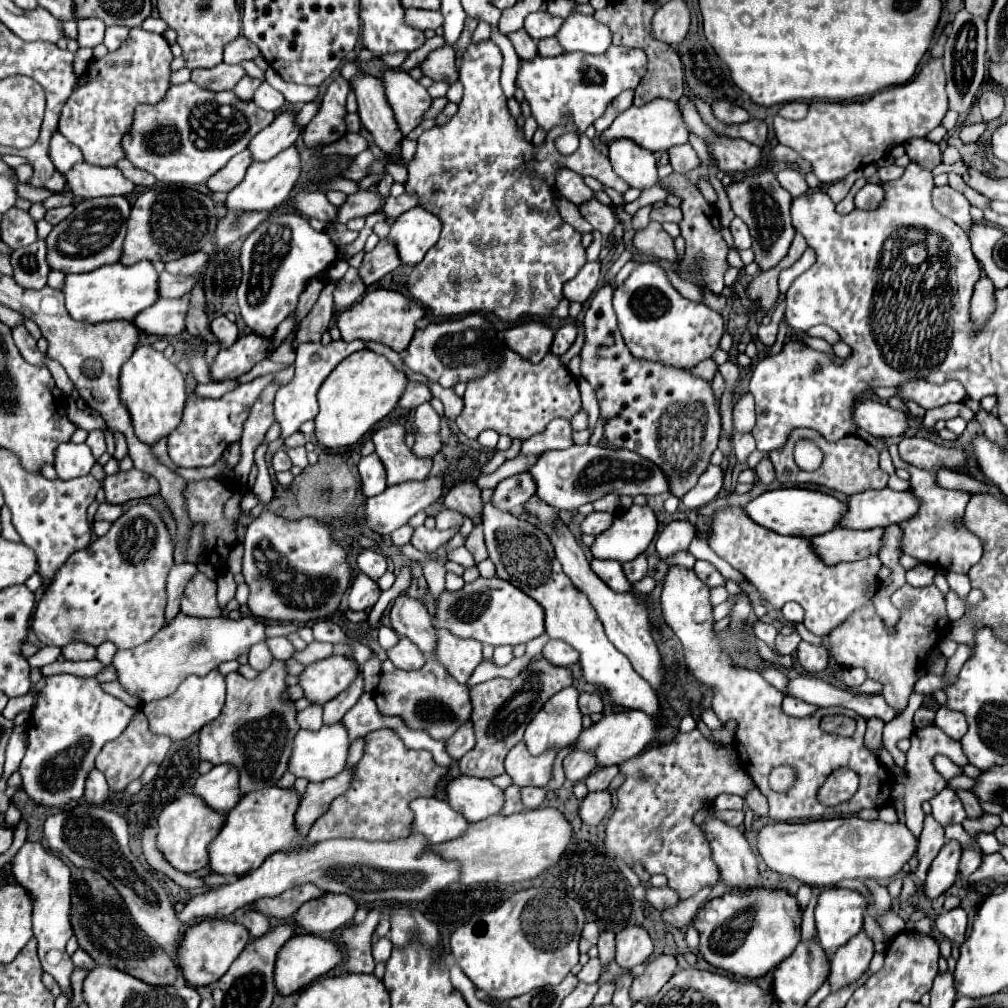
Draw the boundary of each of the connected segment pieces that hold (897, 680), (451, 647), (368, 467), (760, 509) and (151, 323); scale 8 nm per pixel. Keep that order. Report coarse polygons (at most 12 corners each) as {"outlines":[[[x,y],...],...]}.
{"outlines":[[[909,587],[895,635],[869,603],[827,637],[843,667],[883,683],[901,715],[929,647],[945,637],[945,595]],[[435,629],[433,659],[457,683],[483,661],[483,645]],[[375,453],[361,457],[365,497],[385,491],[385,469]],[[783,487],[745,505],[755,523],[813,539],[841,527],[847,505]],[[191,295],[159,299],[135,317],[153,335],[181,335]]]}

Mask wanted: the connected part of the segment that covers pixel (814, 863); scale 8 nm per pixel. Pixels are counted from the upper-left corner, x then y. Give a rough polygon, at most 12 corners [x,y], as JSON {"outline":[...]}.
{"outline":[[855,815],[771,823],[767,867],[811,887],[895,879],[905,823]]}

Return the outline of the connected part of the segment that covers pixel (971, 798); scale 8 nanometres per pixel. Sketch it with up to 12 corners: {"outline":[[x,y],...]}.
{"outline":[[957,789],[969,819],[979,819],[983,809],[971,791]]}

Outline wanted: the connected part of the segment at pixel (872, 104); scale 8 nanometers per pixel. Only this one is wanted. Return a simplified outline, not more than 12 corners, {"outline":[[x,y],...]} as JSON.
{"outline":[[943,59],[909,87],[775,117],[825,184],[925,137],[947,109]]}

